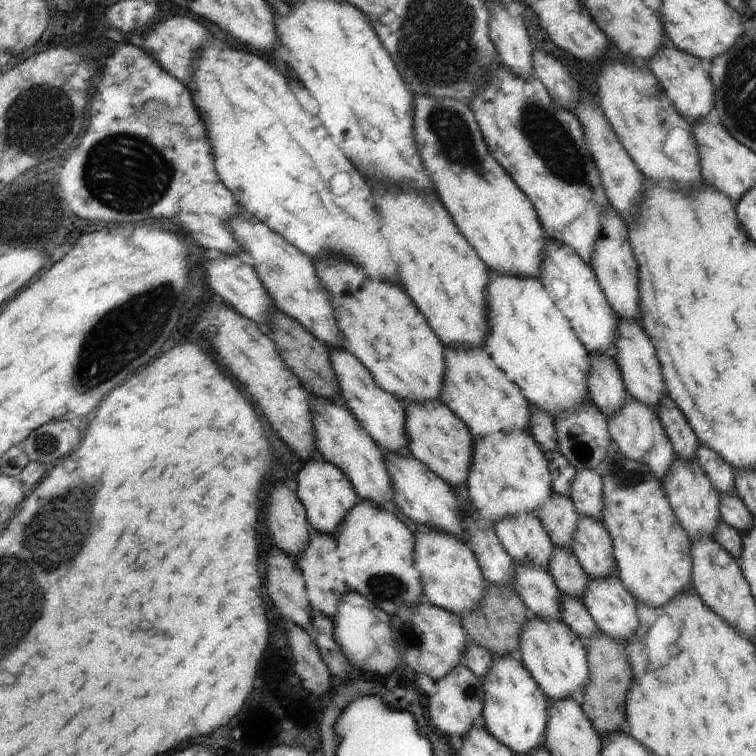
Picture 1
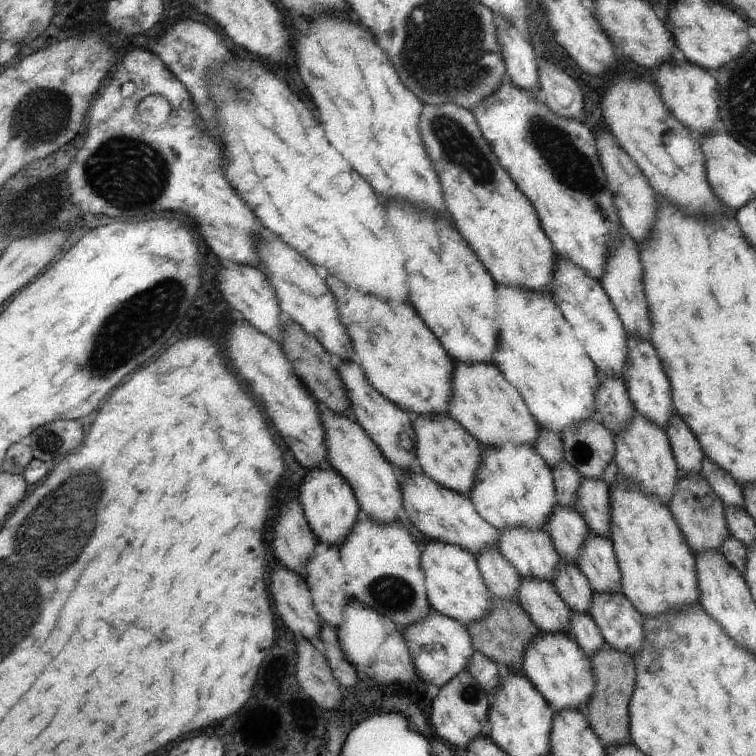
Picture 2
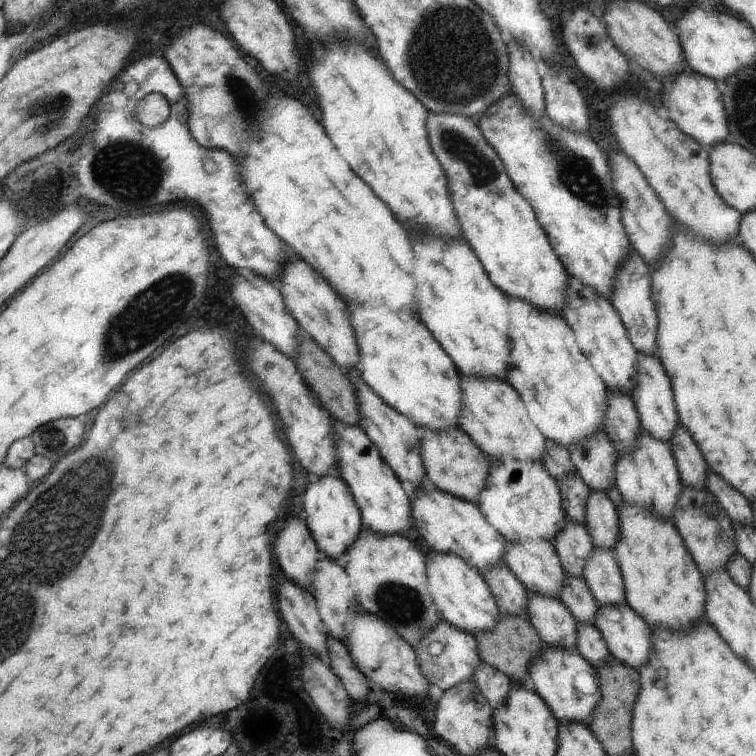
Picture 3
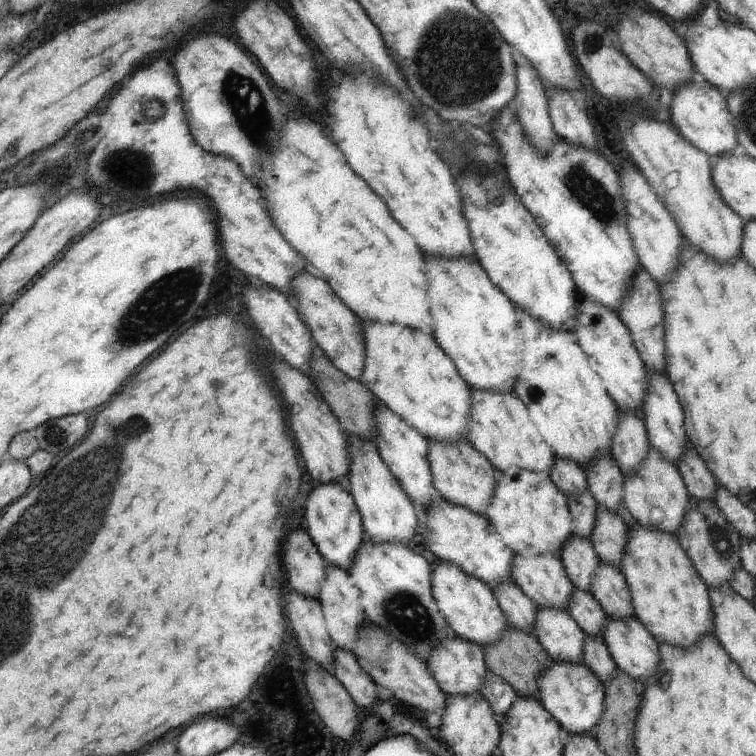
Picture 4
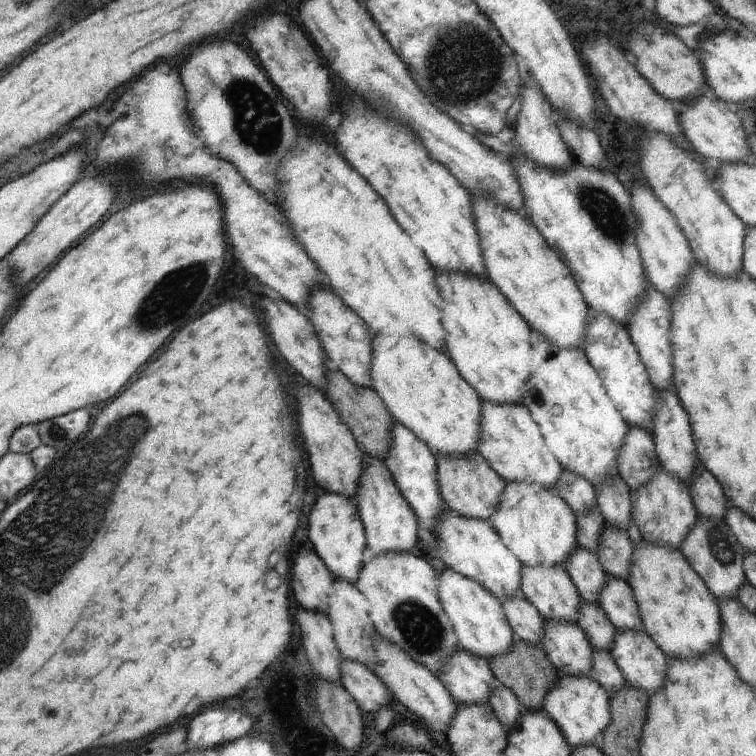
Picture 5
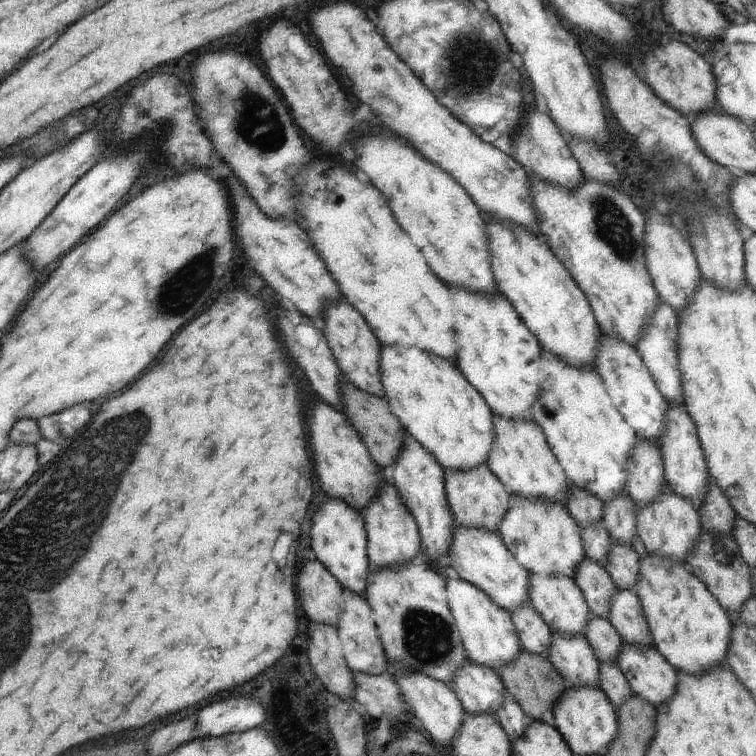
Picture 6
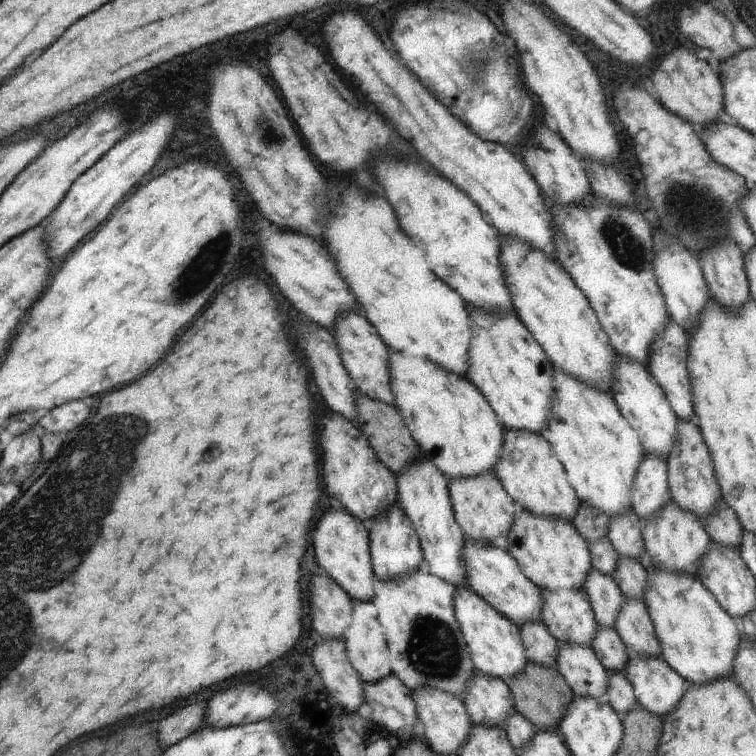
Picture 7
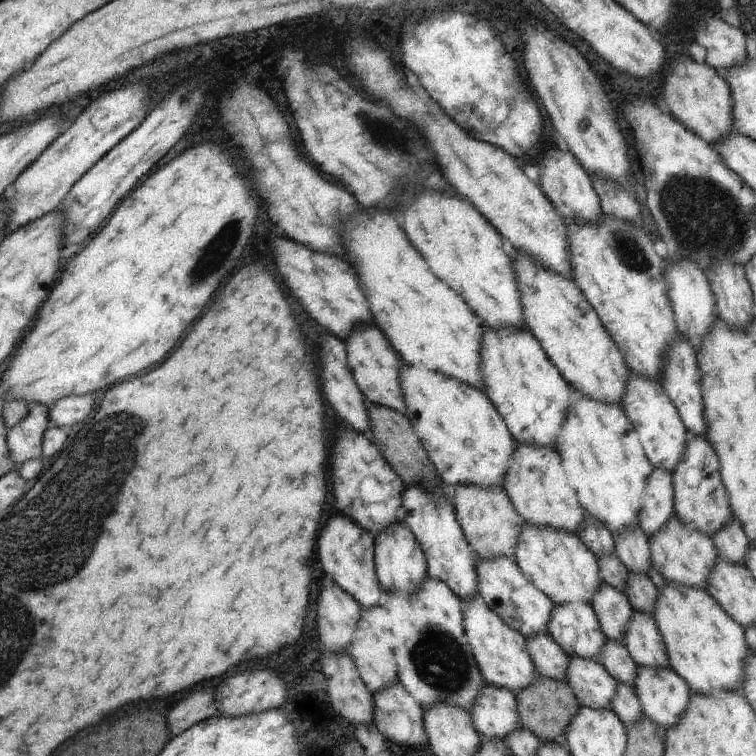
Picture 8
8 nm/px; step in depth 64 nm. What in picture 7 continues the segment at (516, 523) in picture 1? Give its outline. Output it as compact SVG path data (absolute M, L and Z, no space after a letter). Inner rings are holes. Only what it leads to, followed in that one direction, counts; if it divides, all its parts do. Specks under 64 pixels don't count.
M540 587L540 592L543 601L542 611L544 611L541 614L541 622L557 643L572 643L583 648L592 648L599 625L583 592L571 589L550 591L543 587Z

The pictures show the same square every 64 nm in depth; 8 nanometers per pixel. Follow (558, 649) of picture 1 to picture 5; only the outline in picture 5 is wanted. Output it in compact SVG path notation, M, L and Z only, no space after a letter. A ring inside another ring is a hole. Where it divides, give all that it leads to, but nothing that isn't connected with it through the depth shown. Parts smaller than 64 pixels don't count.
M559 672L556 686L546 693L544 708L550 718L564 732L572 748L578 746L600 746L600 738L604 730L610 726L610 697L609 693L599 682L590 676L566 676Z

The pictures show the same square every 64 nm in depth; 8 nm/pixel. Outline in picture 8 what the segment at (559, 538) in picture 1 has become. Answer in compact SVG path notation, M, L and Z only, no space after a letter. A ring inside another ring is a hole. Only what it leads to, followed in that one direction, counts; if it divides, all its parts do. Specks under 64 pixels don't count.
M602 582L600 590L592 594L591 607L605 636L624 644L624 632L633 610L624 593Z

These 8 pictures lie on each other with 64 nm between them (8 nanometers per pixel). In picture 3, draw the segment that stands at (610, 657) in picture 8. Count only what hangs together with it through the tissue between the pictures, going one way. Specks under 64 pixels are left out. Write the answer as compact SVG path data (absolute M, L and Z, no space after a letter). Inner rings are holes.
M566 573L564 586L562 586L558 598L570 610L577 622L594 624L600 604L592 596L584 578L576 578L576 576Z

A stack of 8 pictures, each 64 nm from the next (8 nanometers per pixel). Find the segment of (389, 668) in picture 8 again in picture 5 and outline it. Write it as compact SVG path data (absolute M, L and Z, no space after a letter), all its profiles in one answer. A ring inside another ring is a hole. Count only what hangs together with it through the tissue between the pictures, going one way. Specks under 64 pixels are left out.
M337 578L336 592L330 596L330 617L334 623L334 636L338 641L338 646L341 646L345 658L358 660L362 664L370 664L375 658L374 651L374 636L376 636L377 628L374 626L372 614L368 610L370 600L362 594L362 590L356 588L356 584L352 584L350 580Z

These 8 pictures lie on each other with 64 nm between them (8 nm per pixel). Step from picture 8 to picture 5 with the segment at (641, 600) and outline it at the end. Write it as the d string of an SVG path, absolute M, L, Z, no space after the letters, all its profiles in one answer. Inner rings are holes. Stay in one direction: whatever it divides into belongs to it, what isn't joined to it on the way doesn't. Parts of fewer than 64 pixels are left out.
M604 522L598 540L598 560L606 574L626 581L632 562L633 545L627 530L612 528Z

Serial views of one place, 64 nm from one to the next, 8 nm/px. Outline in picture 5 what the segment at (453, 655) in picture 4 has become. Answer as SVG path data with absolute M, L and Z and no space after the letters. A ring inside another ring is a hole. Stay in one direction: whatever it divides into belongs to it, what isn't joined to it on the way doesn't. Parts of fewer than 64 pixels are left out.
M466 648L446 658L444 672L439 677L460 704L464 702L468 706L489 703L494 690L503 684L488 658L472 654Z

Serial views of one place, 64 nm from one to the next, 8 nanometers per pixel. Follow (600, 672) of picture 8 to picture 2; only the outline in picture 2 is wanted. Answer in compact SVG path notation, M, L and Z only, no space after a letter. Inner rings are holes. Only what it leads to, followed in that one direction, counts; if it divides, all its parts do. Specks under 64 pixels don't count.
M520 576L520 588L516 600L528 612L530 618L537 623L538 630L554 634L554 632L564 632L570 634L570 638L575 640L574 634L570 632L570 609L569 606L560 598L560 595L554 590L553 582L544 582L536 578L522 578Z

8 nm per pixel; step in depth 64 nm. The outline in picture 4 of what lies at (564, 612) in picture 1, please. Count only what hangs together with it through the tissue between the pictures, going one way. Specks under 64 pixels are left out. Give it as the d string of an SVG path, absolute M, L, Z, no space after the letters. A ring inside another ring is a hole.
M585 634L582 660L592 670L591 673L596 675L603 683L610 680L616 672L615 659L608 652L608 647L600 636Z

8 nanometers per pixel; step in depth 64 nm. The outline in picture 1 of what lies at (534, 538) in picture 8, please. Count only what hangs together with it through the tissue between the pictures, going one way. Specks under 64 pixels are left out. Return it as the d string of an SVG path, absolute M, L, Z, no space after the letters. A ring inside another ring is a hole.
M526 430L494 432L490 436L475 436L474 464L470 470L470 498L476 510L498 523L506 516L535 514L551 492L551 478L541 444Z

